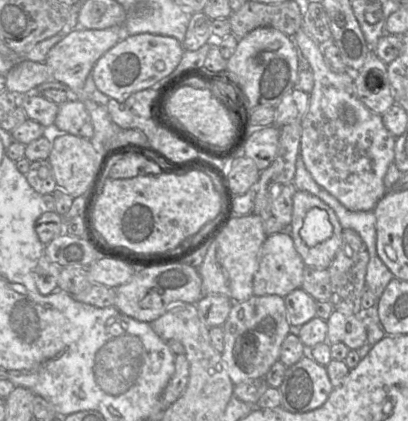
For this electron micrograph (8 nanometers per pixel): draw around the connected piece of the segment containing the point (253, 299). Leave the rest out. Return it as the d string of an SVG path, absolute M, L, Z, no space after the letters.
M253 295L242 302L234 302L223 324L224 350L222 358L234 385L249 379L265 377L272 365L279 361L285 337L293 329L288 318L284 298L278 295Z

